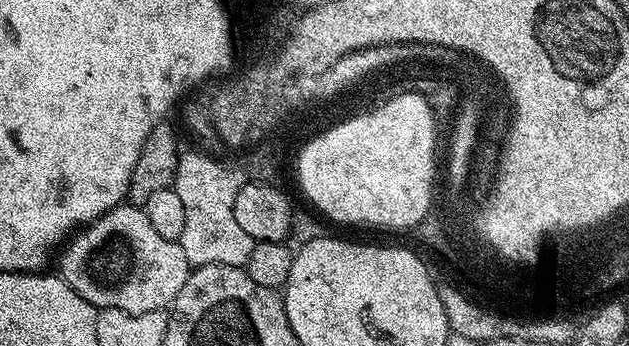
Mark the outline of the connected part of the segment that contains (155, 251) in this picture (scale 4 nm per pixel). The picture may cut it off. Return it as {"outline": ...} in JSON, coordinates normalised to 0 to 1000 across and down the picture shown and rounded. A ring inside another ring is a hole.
{"outline":[[[205,587],[186,592],[145,650],[122,665],[97,711],[89,766],[91,754],[91,798],[108,815],[114,841],[127,853],[127,864],[140,864],[140,876],[146,876],[154,896],[189,893],[210,910],[229,910],[235,899],[264,893],[275,882],[305,775],[285,699],[259,691],[242,656],[231,601]]]}

